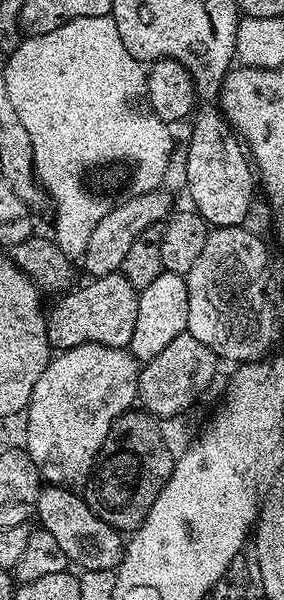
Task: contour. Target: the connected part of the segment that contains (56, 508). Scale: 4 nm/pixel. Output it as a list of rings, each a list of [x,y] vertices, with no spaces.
[[[55,484],[45,485],[38,496],[36,514],[38,522],[40,518],[39,525],[54,536],[54,541],[61,546],[62,552],[66,552],[73,567],[80,566],[81,571],[115,571],[124,559],[126,542],[121,531],[103,522],[79,493]]]

